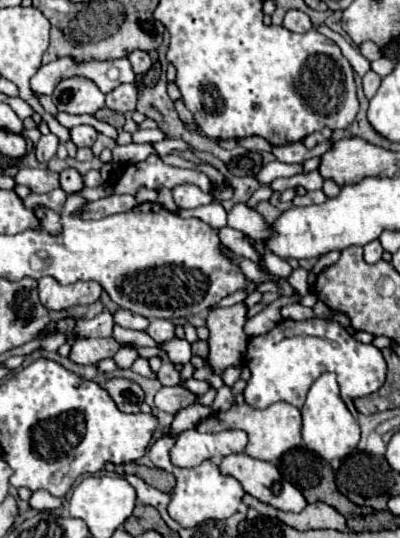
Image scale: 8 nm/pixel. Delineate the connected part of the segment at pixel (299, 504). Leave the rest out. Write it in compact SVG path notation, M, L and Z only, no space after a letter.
M231 453L231 455L227 455L227 457L221 461L221 473L235 477L235 479L243 485L243 489L245 489L249 495L253 495L253 497L257 497L259 501L269 503L269 505L273 505L273 507L277 507L277 509L299 513L299 511L305 509L305 505L307 505L303 493L301 493L295 485L291 485L289 481L285 481L285 479L281 477L281 473L279 473L279 469L277 469L273 463L267 463L267 461L261 461L261 459L253 459L253 457L249 457L249 455L245 455L245 453Z

